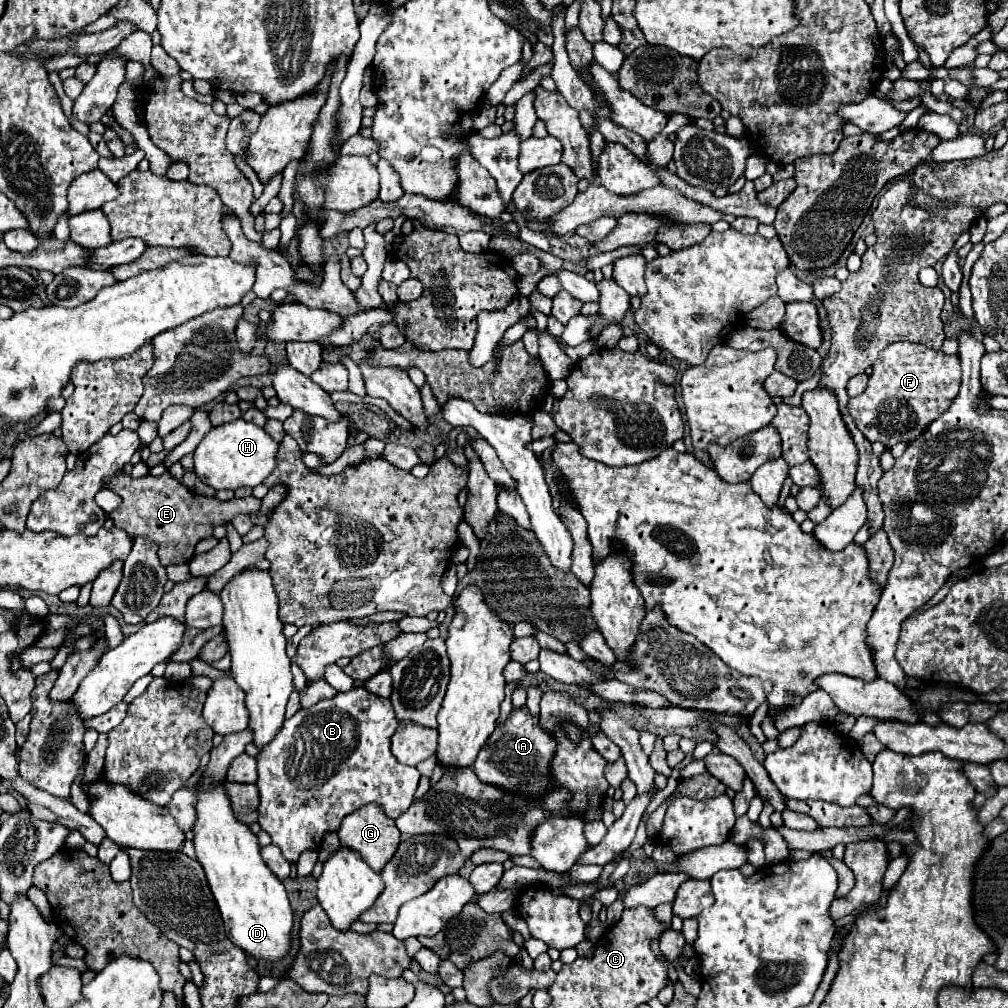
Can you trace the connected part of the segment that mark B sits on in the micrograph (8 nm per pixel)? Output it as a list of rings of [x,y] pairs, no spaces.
[[[365,688],[339,692],[331,700],[323,700],[307,710],[299,710],[277,732],[273,742],[265,746],[257,758],[259,788],[259,826],[271,836],[289,864],[297,864],[301,852],[319,850],[327,832],[337,832],[341,820],[365,804],[377,804],[391,820],[399,818],[413,804],[419,784],[417,768],[409,768],[391,754],[391,736],[397,730],[397,718],[391,700],[379,698]]]

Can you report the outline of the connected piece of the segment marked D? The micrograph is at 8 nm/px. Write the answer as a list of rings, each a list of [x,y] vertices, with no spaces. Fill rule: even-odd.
[[[223,784],[199,790],[197,796],[199,816],[193,828],[193,844],[197,860],[207,874],[207,882],[215,896],[229,940],[257,960],[281,962],[289,954],[293,930],[293,910],[281,880],[277,880],[265,866],[259,854],[257,836],[249,830],[249,826],[237,822]]]

